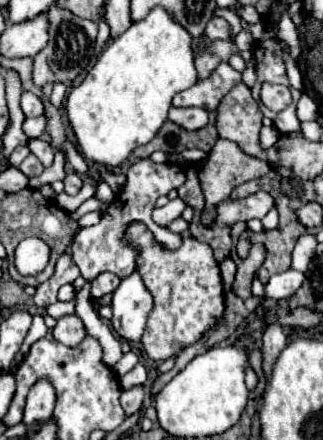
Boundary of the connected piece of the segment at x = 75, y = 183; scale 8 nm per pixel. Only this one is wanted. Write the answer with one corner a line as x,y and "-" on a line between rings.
68,174
66,178
64,178
64,192
66,194
70,194
70,196
76,196
78,192
80,192
80,188
82,188
82,180
80,180
80,176
78,174

